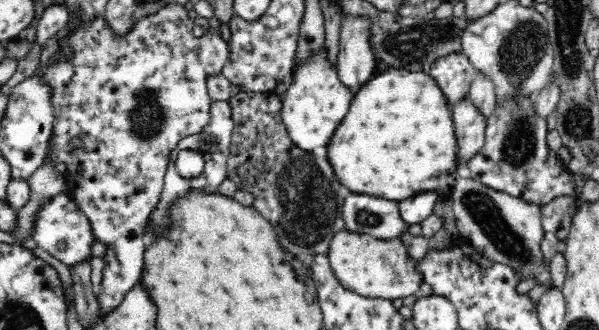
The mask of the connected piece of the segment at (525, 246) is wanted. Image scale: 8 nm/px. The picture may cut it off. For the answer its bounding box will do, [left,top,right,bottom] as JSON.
[451,177,551,287]

